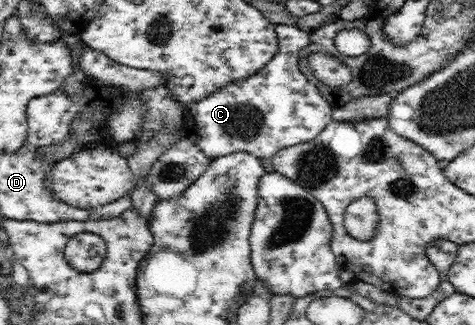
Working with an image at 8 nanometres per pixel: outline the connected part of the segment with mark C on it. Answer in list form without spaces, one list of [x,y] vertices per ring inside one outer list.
[[[276,25],[279,44],[275,56],[253,76],[227,83],[217,92],[184,105],[184,121],[179,130],[182,136],[193,139],[205,156],[210,157],[211,160],[235,152],[247,152],[266,161],[279,150],[313,140],[332,121],[333,105],[327,103],[327,100],[319,93],[320,89],[311,84],[299,70],[297,61],[299,52],[309,44],[310,33],[297,26]]]

